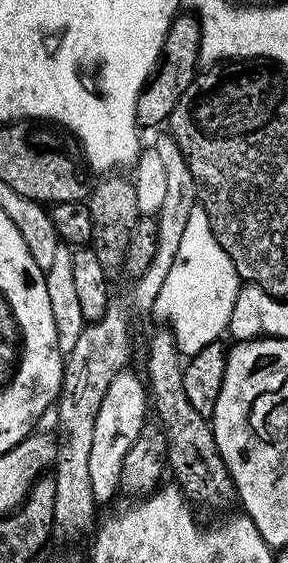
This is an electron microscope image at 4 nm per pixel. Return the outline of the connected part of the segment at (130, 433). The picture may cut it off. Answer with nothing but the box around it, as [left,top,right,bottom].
[90,370,147,502]

